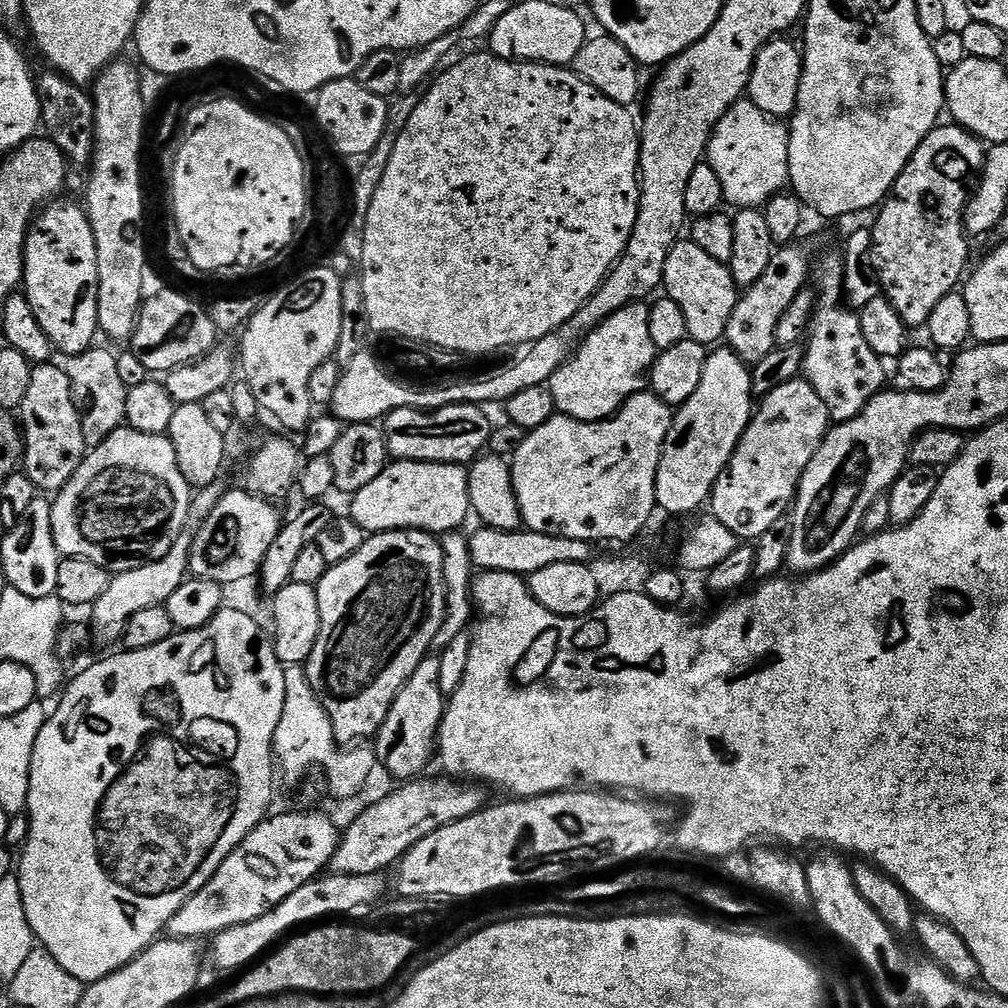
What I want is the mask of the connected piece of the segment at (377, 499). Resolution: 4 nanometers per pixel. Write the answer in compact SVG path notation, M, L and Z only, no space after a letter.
M392 460L382 470L382 474L378 474L378 478L374 478L374 482L370 482L370 486L362 486L362 490L358 490L352 497L352 509L350 515L354 522L358 522L358 526L364 528L365 533L375 534L377 532L394 532L397 530L415 530L417 532L431 532L433 534L443 534L445 532L454 532L461 527L467 516L470 516L470 505L468 502L468 468L463 464L439 464L438 462L418 462L417 460Z

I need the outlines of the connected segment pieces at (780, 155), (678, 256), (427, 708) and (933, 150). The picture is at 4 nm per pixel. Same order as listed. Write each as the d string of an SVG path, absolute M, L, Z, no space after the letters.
M741 98L737 100L733 108L729 110L726 115L718 122L718 126L712 131L712 141L708 143L708 150L706 153L707 163L711 164L714 174L718 174L718 182L722 182L724 187L724 198L729 205L733 204L733 209L739 210L742 208L759 208L763 209L770 198L780 195L789 187L790 181L788 179L788 167L790 166L790 142L788 141L788 134L790 128L787 123L781 122L773 116L768 116L762 110L758 108L748 98Z
M691 238L681 239L670 250L670 258L666 258L662 288L668 291L665 292L667 299L682 306L688 339L705 346L716 346L727 337L730 314L734 314L738 299L738 289L728 265L718 262L718 258L710 258L710 254Z
M436 654L425 656L423 662L410 674L408 681L402 686L398 698L390 706L390 714L386 722L380 725L380 731L374 740L377 761L382 762L392 776L397 776L397 781L408 782L419 777L420 772L428 763L438 748L440 723L444 721L446 698L440 689L438 668L440 657Z
M941 123L930 134L926 134L918 150L914 150L910 162L875 213L876 225L871 225L870 228L874 270L878 274L882 295L890 302L890 306L894 306L900 321L910 330L923 329L934 306L938 306L938 302L942 302L946 294L957 291L969 271L970 237L964 230L964 207L968 204L969 195L980 173L984 171L985 151L984 141L959 124Z

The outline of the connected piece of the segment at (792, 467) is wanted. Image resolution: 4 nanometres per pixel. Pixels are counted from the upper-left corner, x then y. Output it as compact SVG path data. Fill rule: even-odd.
M797 378L778 386L770 395L763 397L755 409L748 428L742 434L730 462L722 470L718 482L710 497L710 512L726 530L730 530L741 541L756 542L760 536L770 531L779 520L785 519L791 509L792 501L796 499L796 488L800 485L806 466L819 450L824 437L828 435L830 421L826 402L818 398L818 390L810 386L810 382Z

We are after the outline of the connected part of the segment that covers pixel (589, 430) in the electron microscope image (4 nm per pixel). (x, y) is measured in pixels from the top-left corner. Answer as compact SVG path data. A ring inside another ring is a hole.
M641 390L635 392L629 400L620 407L619 412L614 416L609 416L606 420L575 420L563 414L551 416L542 426L531 429L525 435L522 446L513 452L510 457L510 467L512 469L512 485L514 494L518 498L520 507L520 518L523 527L529 532L541 532L551 536L561 536L562 538L574 538L575 540L586 540L597 542L596 540L632 540L636 535L640 536L646 526L647 518L651 512L657 508L656 503L656 475L658 474L658 462L666 442L666 434L670 434L670 426L674 415L673 405L662 402L651 390Z

